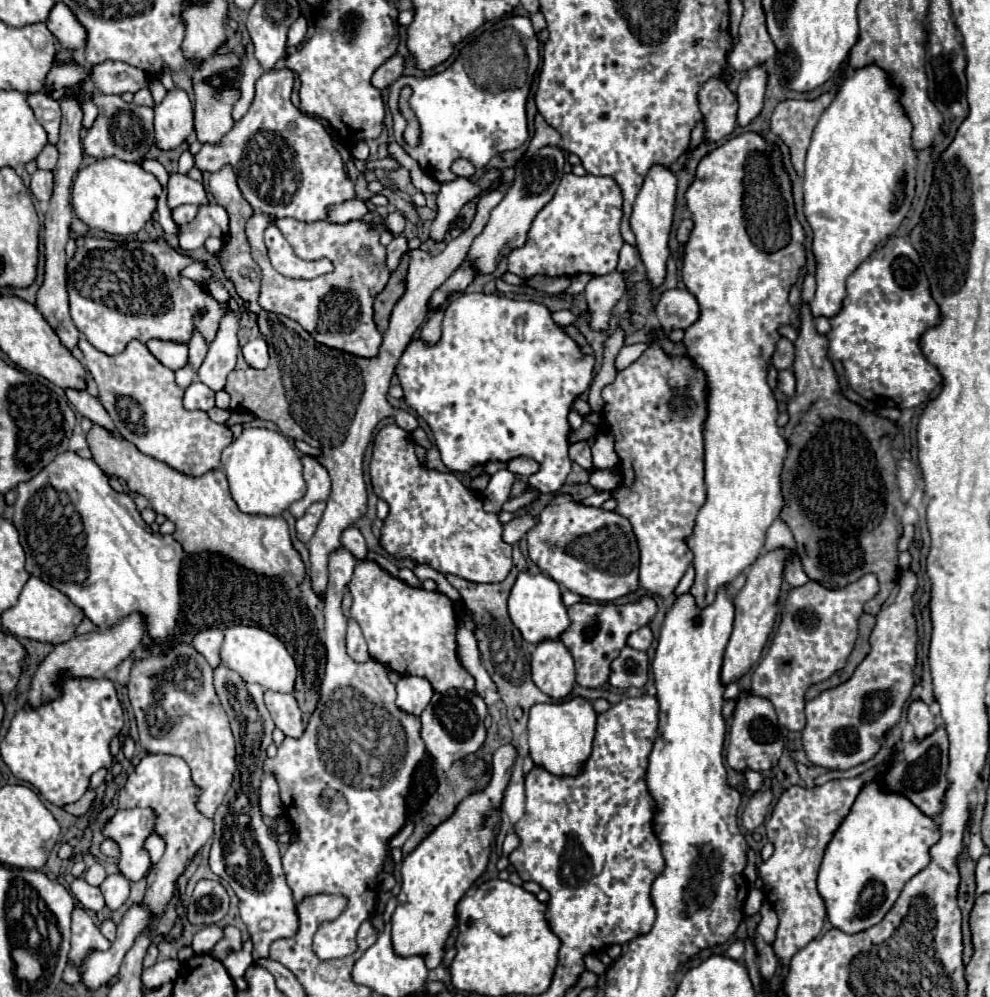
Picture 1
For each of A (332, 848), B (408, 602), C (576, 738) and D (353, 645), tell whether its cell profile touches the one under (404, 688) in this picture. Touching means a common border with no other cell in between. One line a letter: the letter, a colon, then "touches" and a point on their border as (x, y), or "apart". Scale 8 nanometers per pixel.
A: touches (398, 707)
B: touches (422, 677)
C: apart
D: apart

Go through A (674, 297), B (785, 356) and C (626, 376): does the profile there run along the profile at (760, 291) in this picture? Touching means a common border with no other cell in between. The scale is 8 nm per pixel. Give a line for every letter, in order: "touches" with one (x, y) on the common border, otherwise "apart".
A: touches (698, 307)
B: touches (774, 349)
C: touches (703, 456)

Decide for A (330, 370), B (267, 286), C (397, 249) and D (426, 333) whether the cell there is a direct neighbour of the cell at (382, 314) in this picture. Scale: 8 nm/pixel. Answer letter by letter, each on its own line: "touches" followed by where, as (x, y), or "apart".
A: touches (402, 294)
B: touches (373, 304)
C: touches (398, 261)
D: apart

